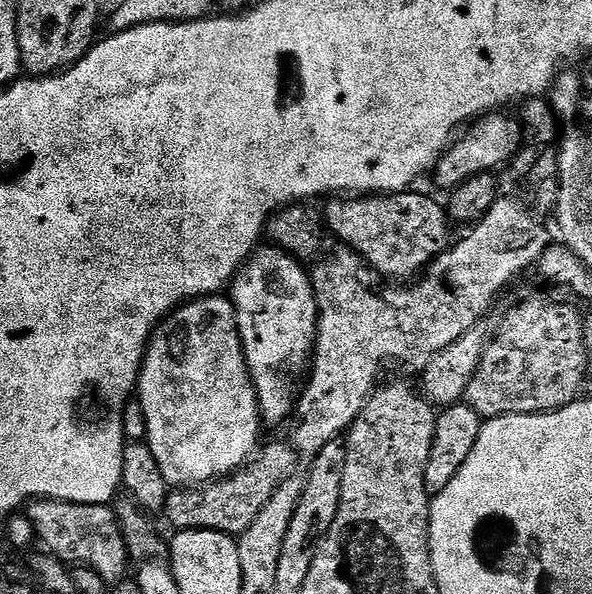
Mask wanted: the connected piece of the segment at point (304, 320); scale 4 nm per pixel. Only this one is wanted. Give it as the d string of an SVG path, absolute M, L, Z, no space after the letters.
M261 247L231 282L231 300L245 362L253 376L257 405L266 426L290 420L295 404L293 381L285 377L308 366L317 340L317 300L306 266L276 247Z

